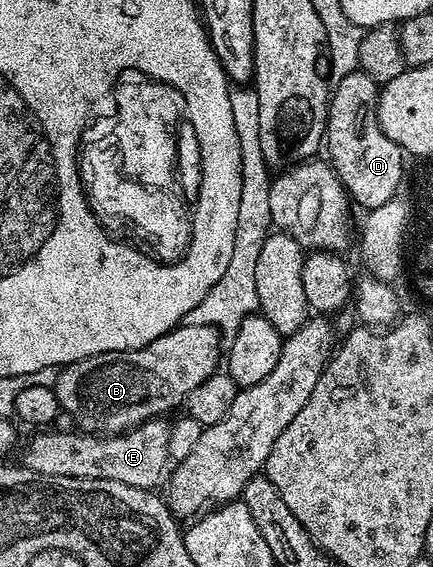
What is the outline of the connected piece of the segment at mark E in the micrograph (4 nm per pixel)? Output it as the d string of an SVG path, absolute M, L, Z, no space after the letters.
M163 418L147 420L140 428L131 428L116 436L84 434L79 430L58 430L48 436L35 436L23 452L22 463L42 476L112 480L125 482L125 486L154 489L155 483L164 479L169 468L167 455L171 452L171 428L167 422Z

